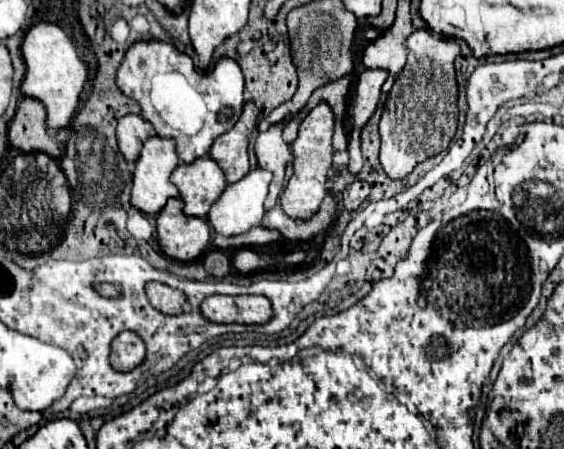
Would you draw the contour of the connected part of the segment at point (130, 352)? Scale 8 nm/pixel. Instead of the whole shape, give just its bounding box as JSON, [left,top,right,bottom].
[110,332,146,372]

